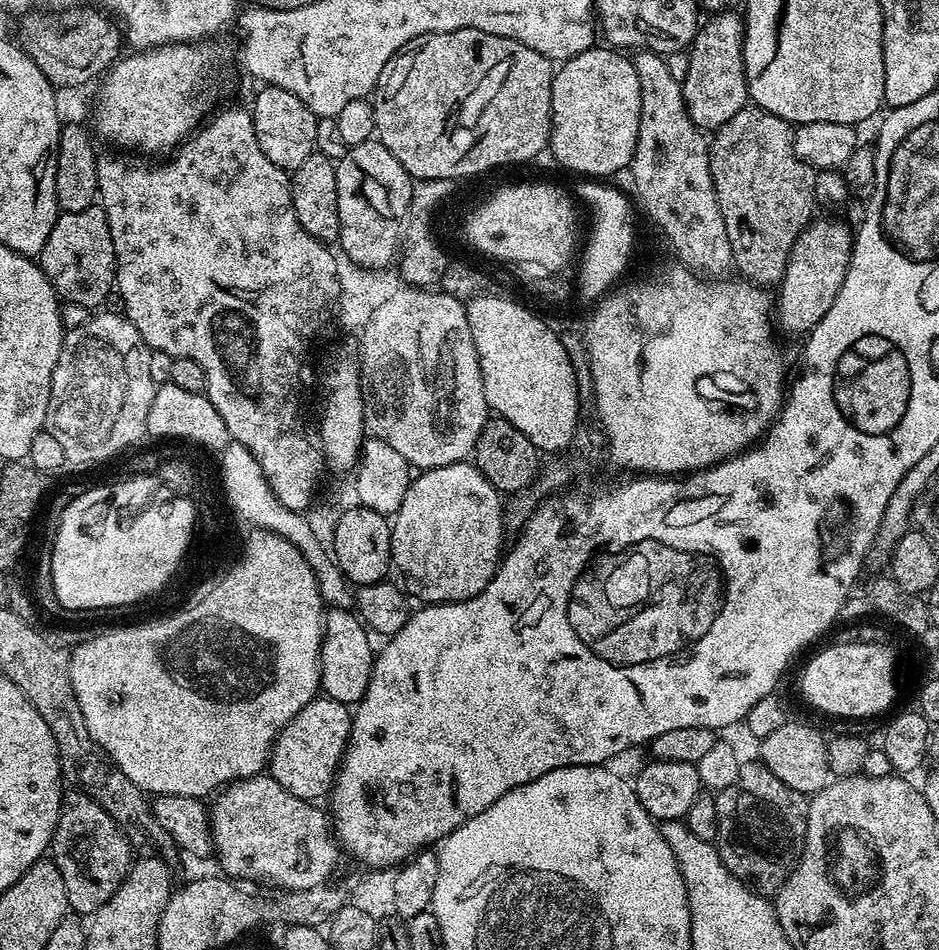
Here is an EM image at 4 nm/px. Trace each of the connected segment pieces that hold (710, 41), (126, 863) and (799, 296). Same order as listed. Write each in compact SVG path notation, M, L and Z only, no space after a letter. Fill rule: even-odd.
M735 11L718 12L699 25L687 49L688 69L683 80L685 106L701 130L721 128L749 103L744 77L744 22ZM709 128L709 129L708 129Z
M75 790L65 791L61 795L50 858L62 874L62 882L66 882L68 907L73 913L97 912L120 891L128 869L134 864L134 855L128 843L130 840L124 829L118 827L114 818L110 818L110 814L106 814L94 798Z
M819 218L813 219L802 230L802 234L794 242L794 246L790 250L790 258L786 262L786 270L784 276L779 282L778 291L780 291L780 297L777 295L774 300L774 320L784 332L801 332L801 334L807 334L812 331L813 326L818 322L822 322L822 318L826 318L826 310L830 310L830 306L834 306L834 298L838 298L838 290L842 290L842 282L846 282L846 270L850 266L850 258L852 257L852 242L854 239L853 229L847 228L840 220L819 220Z

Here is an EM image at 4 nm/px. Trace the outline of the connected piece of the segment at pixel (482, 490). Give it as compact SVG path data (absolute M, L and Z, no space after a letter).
M472 462L429 468L413 479L406 490L406 498L402 498L402 506L390 520L392 564L395 571L397 568L404 575L402 584L409 597L417 596L425 605L453 604L474 598L486 590L502 563L502 549L505 547L504 508L500 500L501 493Z

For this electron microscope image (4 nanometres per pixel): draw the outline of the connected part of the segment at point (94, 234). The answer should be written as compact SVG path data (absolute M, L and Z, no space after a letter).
M93 206L77 212L60 212L50 230L50 238L46 238L46 246L42 246L38 263L55 288L57 297L70 304L80 304L89 310L99 309L106 294L116 287L114 242L110 238L110 226L106 222L103 208Z

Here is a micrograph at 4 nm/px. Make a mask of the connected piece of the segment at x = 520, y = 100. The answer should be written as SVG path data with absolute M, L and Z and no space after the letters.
M463 28L438 34L422 34L414 38L401 52L390 58L382 70L371 97L376 123L376 136L380 143L402 162L402 166L413 181L433 180L442 178L459 182L463 176L476 176L479 172L488 172L491 168L500 168L503 164L524 164L532 160L540 151L549 147L552 138L552 77L554 75L553 61L548 60L538 50L530 50L530 46L522 46L522 42L502 38L498 34L486 34L482 30Z

